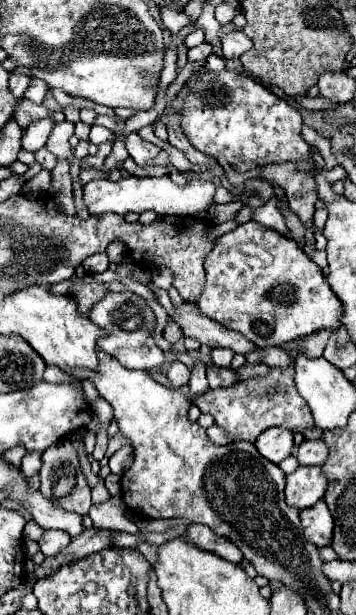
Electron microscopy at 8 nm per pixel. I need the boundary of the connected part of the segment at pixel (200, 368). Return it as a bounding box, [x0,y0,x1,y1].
[188,363,208,395]

